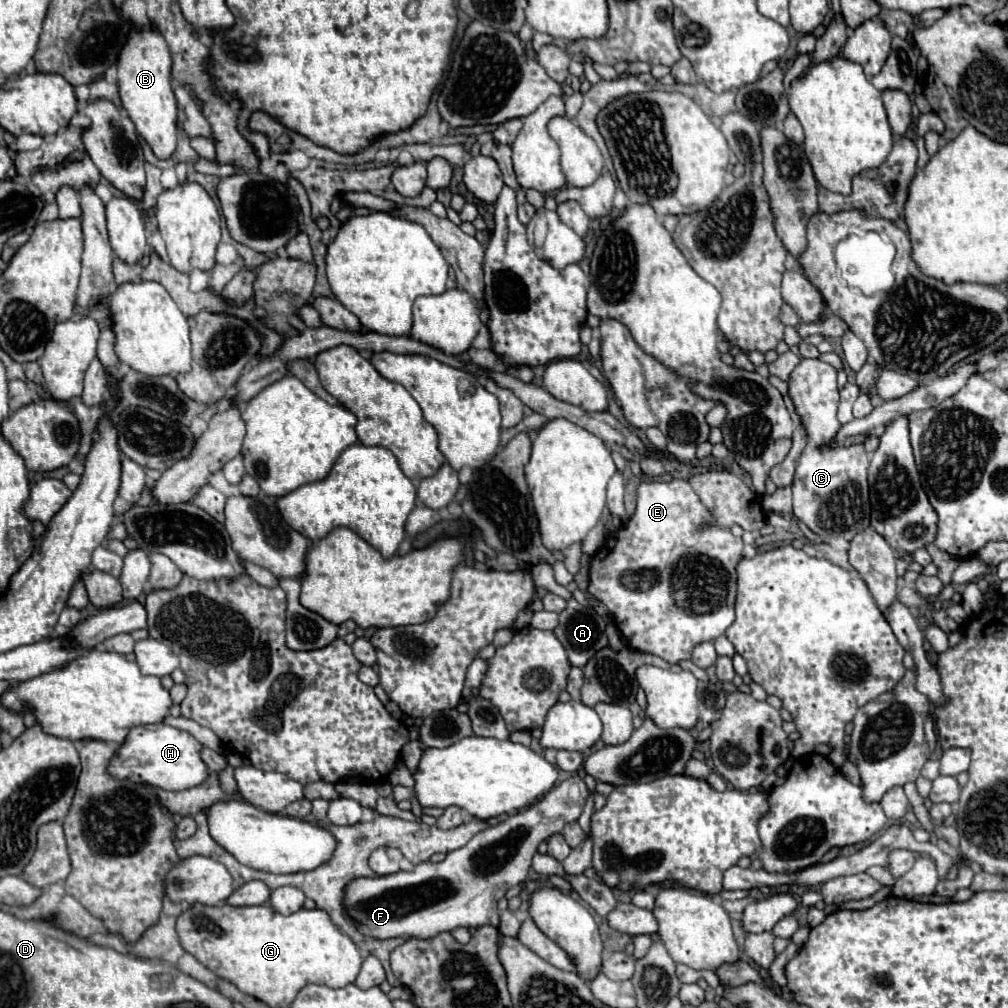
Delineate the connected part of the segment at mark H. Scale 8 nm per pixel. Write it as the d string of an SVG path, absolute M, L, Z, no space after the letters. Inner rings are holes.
M155 723L155 725L139 725L133 727L127 739L119 745L107 771L115 779L123 779L123 775L133 783L145 783L167 791L183 791L195 785L201 785L207 779L207 765L199 757L201 743L189 733Z

